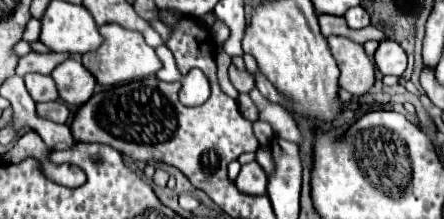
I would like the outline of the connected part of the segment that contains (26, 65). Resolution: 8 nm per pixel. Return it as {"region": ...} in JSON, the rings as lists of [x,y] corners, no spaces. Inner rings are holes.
{"region":[[[29,52],[25,56],[19,58],[17,64],[17,74],[25,76],[29,72],[39,72],[39,74],[51,74],[53,68],[57,64],[61,64],[63,60],[67,60],[69,54],[55,54],[55,52],[47,52],[47,54],[37,54],[37,52]]]}

